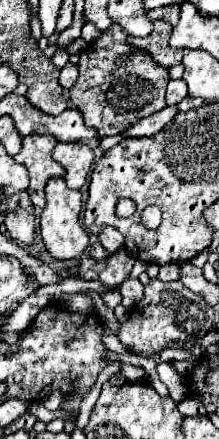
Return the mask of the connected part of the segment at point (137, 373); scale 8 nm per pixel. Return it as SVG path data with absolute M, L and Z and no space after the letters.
M124 364L124 366L122 366L122 374L124 374L130 382L134 382L134 380L148 380L148 374L146 374L144 368L140 368L140 366Z

